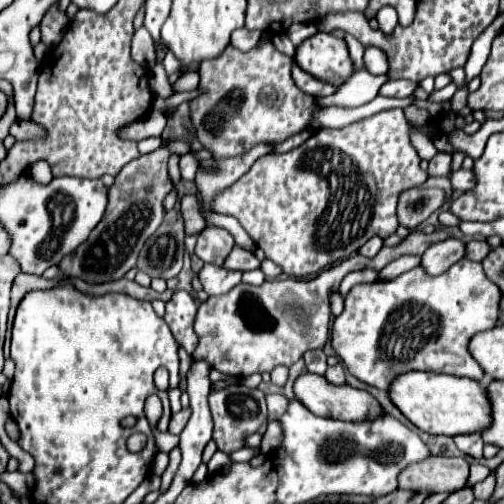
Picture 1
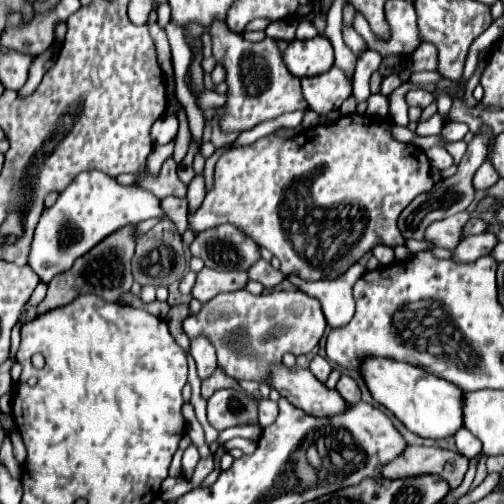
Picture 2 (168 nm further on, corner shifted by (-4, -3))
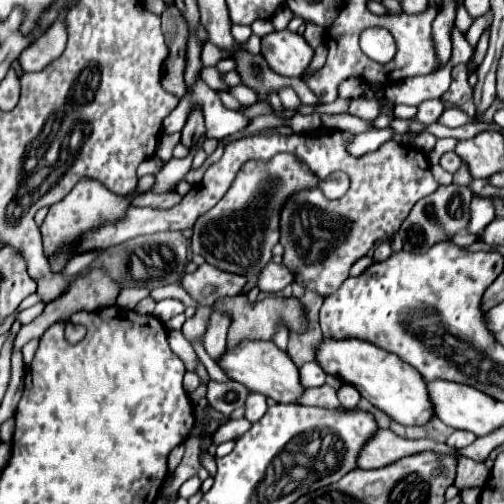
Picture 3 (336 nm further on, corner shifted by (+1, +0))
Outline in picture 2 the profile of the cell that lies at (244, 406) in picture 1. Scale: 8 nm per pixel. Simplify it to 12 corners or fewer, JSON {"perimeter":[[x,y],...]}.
{"perimeter":[[234,388],[208,400],[218,432],[258,422],[258,400]]}

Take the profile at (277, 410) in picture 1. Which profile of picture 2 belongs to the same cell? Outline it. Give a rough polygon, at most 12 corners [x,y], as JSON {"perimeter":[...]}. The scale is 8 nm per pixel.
{"perimeter":[[260,400],[260,424],[268,426],[278,416],[276,402]]}

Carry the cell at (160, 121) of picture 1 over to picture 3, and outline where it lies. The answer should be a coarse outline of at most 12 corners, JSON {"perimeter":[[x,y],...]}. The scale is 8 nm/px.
{"perimeter":[[199,77],[163,121],[181,131],[193,109],[205,117],[205,139],[221,141],[251,123],[227,109]]}

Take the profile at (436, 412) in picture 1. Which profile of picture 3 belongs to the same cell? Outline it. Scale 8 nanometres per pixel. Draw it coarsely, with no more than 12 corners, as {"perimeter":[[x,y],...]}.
{"perimeter":[[323,339],[315,363],[401,425],[433,417],[425,379],[361,339]]}

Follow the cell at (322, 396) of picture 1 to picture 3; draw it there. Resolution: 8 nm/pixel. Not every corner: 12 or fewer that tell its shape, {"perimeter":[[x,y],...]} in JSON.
{"perimeter":[[241,341],[217,365],[249,391],[293,403],[299,369],[273,341]]}

